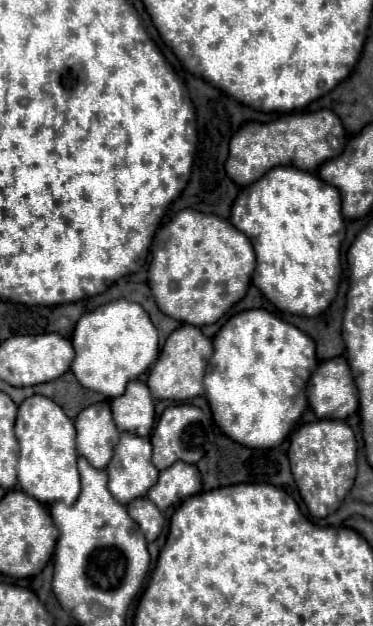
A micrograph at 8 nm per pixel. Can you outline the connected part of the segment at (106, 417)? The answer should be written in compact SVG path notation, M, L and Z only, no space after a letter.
M100 402L82 410L76 418L76 432L76 448L80 456L88 458L88 462L92 462L96 468L106 468L120 438L110 414L110 406Z

